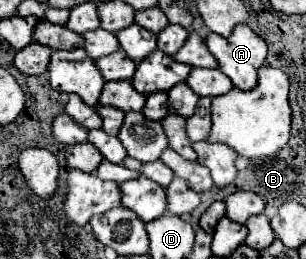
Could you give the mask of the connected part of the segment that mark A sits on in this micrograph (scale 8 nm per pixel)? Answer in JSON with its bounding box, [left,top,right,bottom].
[204,24,266,90]

